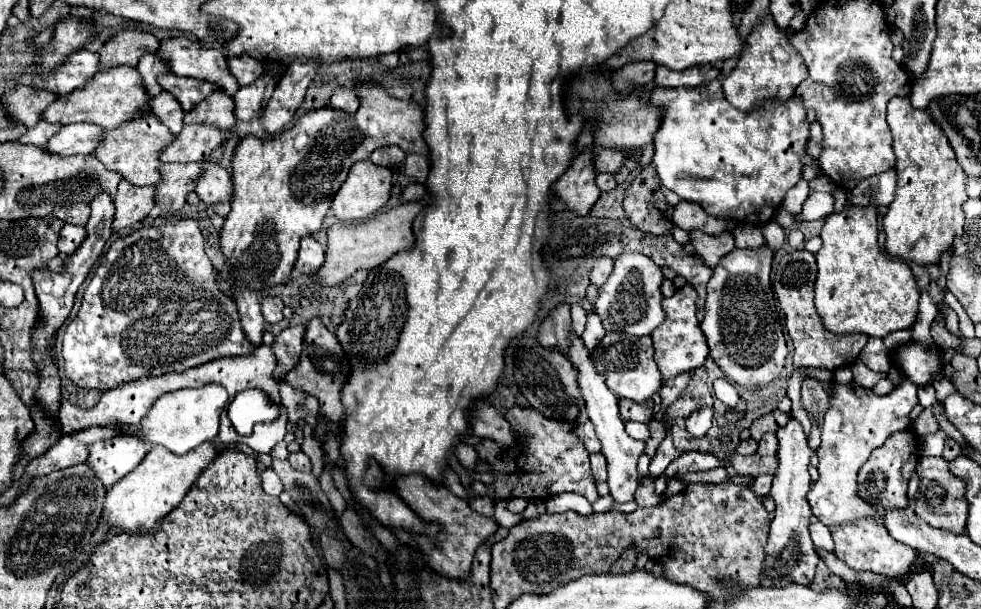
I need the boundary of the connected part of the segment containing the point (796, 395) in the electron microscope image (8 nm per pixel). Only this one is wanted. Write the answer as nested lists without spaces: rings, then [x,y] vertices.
[[[796,249],[784,255],[774,275],[774,289],[778,295],[780,307],[786,315],[786,329],[794,343],[794,373],[788,379],[788,397],[792,399],[792,417],[800,422],[806,435],[810,433],[811,423],[806,411],[800,409],[802,405],[800,387],[802,387],[802,381],[808,377],[802,369],[818,367],[818,369],[834,371],[834,369],[852,365],[868,341],[868,337],[864,335],[836,335],[824,329],[820,315],[816,313],[816,307],[814,307],[814,279],[816,279],[816,259],[806,249]]]

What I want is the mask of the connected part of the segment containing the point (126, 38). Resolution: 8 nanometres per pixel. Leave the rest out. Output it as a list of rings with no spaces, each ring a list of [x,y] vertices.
[[[122,29],[100,47],[100,67],[134,67],[144,53],[154,53],[158,45],[158,39],[148,31]]]

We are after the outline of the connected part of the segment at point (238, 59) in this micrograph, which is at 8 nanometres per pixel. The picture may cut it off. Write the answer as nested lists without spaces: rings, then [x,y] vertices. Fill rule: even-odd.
[[[228,55],[226,61],[228,61],[228,69],[232,71],[240,87],[252,83],[262,73],[262,63],[258,59],[252,59],[250,55],[234,55],[234,57]]]

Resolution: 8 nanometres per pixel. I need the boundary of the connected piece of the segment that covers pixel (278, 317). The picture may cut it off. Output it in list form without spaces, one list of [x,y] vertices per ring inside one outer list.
[[[278,297],[262,299],[262,315],[264,315],[266,323],[274,325],[274,323],[282,321],[282,309],[284,309],[284,303]]]

